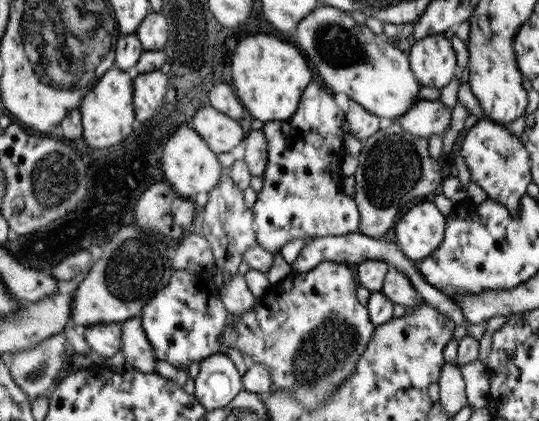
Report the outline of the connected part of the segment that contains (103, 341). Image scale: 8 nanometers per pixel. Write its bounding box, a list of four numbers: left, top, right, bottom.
[81,324,120,359]

